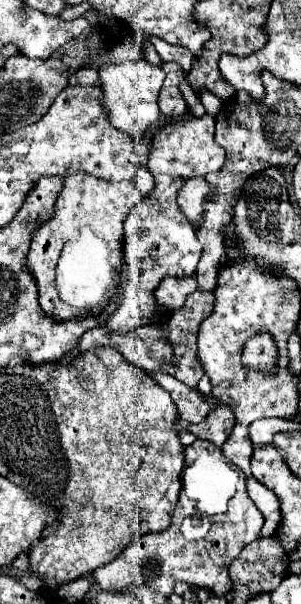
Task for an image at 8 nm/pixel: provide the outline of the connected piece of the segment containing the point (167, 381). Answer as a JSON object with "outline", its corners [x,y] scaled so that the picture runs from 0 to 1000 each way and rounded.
{"outline":[[[502,618],[502,624],[575,657],[608,697],[661,700],[714,671],[728,671],[728,664],[681,661],[654,644],[628,644],[615,634],[588,631],[575,621]]]}

